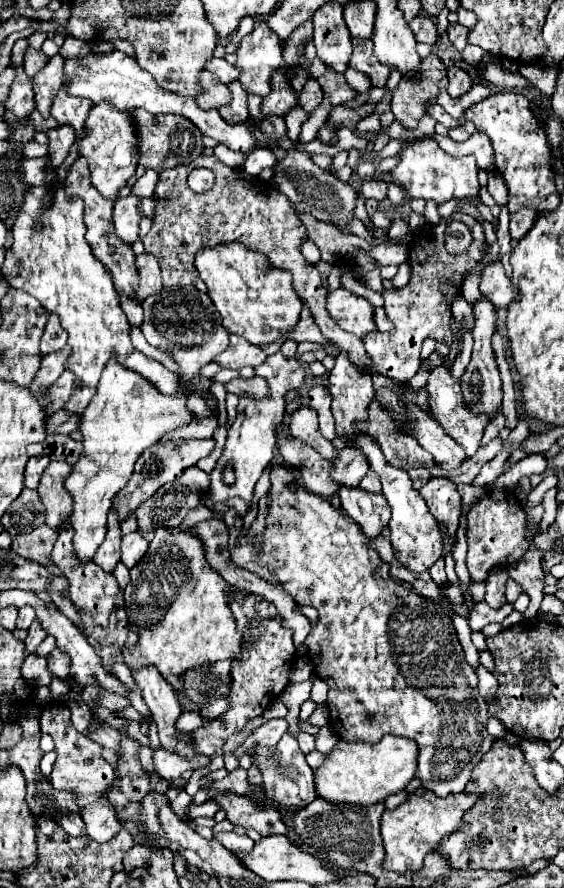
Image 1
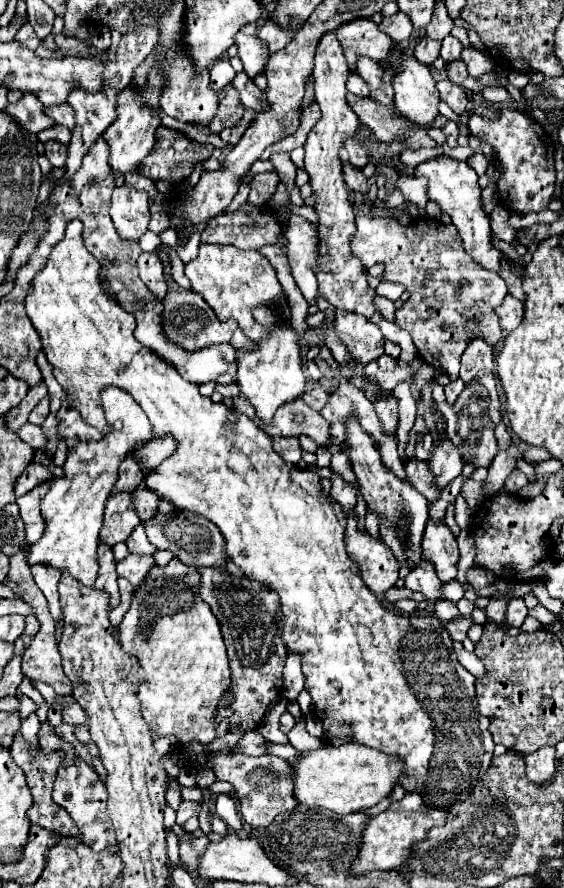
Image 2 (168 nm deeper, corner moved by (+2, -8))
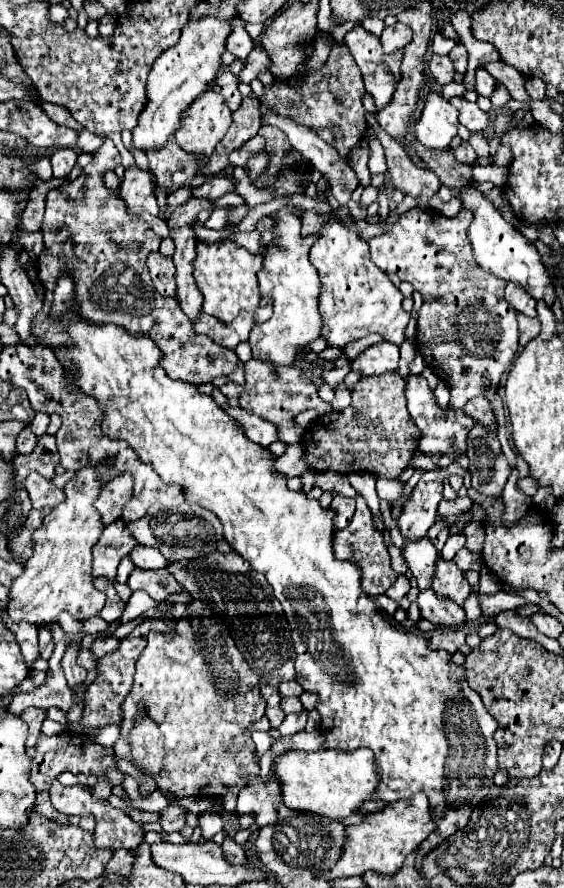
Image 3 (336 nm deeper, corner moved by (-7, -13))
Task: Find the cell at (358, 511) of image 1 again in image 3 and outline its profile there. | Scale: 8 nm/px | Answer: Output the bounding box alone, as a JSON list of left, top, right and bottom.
[385,575,409,601]

